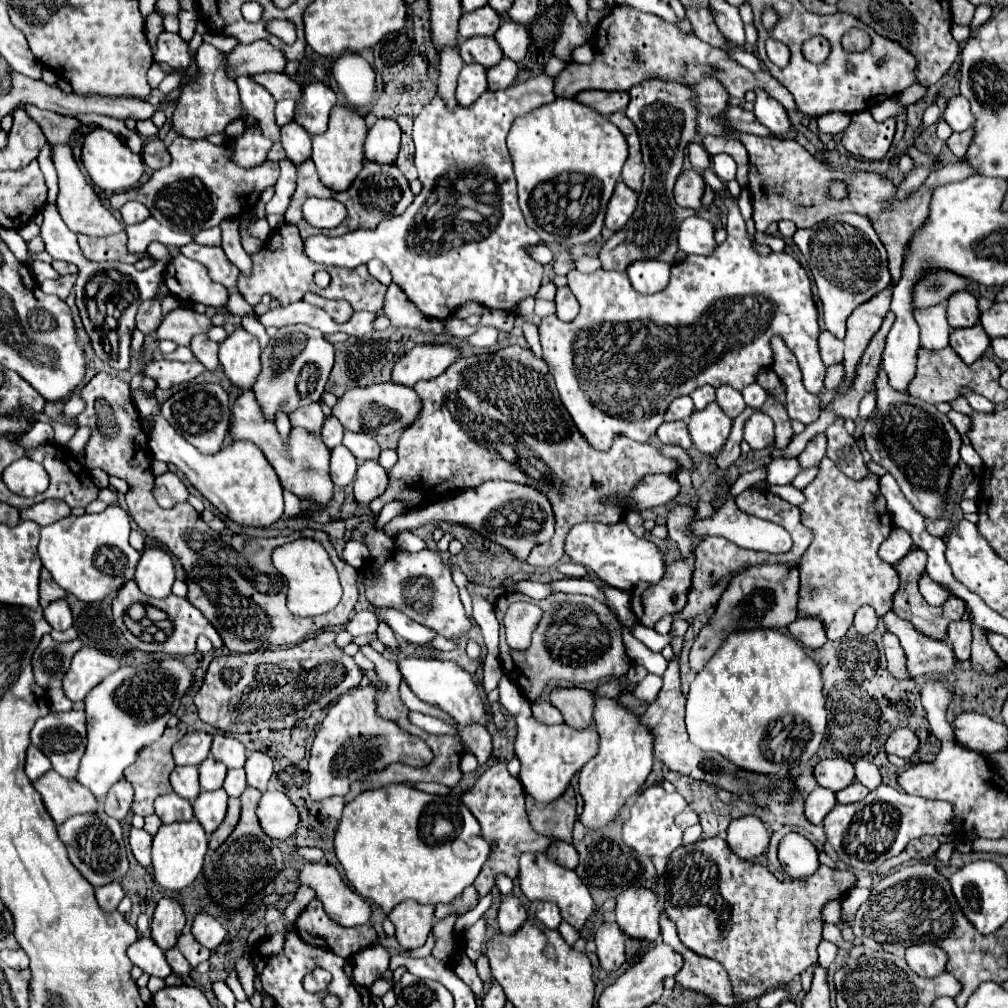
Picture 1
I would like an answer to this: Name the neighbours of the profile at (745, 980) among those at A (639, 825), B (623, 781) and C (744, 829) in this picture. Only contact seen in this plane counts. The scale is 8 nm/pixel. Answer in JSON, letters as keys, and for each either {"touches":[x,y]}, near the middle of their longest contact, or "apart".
{"A":{"touches":[673,850]},"B":"apart","C":{"touches":[736,853]}}

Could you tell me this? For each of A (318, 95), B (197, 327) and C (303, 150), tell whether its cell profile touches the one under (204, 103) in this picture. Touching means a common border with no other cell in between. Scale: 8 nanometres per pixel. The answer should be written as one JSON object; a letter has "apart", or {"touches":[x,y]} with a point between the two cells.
{"A":"apart","B":"apart","C":"apart"}

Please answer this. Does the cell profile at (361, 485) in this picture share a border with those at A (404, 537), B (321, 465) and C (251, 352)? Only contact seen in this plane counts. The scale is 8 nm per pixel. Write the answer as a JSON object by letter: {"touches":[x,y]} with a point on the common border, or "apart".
{"A":"apart","B":"apart","C":"apart"}

